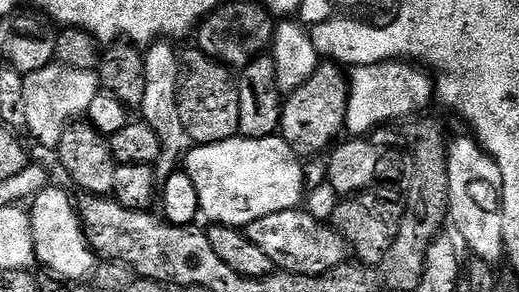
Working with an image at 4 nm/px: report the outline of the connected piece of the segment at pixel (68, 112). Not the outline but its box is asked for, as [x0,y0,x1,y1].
[23,62,101,150]

